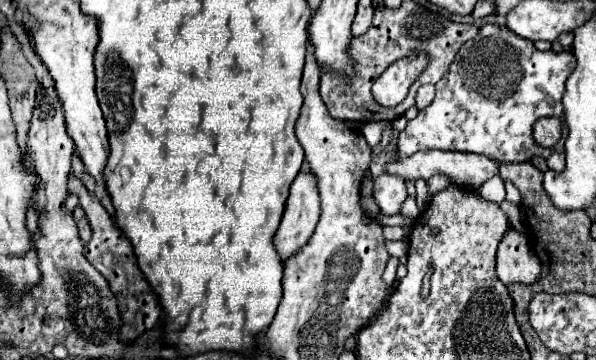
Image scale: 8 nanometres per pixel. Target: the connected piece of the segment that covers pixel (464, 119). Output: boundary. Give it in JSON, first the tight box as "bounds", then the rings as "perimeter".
{"bounds":[396,24,576,162],"perimeter":[[[484,24],[474,40],[466,42],[460,52],[456,54],[450,70],[442,76],[436,84],[436,98],[432,104],[418,112],[418,116],[408,122],[406,130],[400,132],[396,142],[396,160],[404,160],[420,150],[460,150],[460,152],[476,152],[484,154],[492,160],[500,162],[526,162],[532,156],[548,158],[552,152],[564,152],[566,142],[566,126],[562,128],[562,138],[552,148],[542,148],[534,142],[534,122],[544,116],[562,118],[562,94],[564,82],[570,76],[572,68],[576,66],[576,58],[570,52],[540,52],[534,42],[516,36],[506,26],[498,24]]]}

